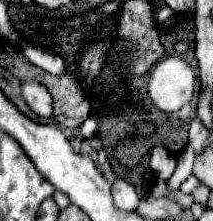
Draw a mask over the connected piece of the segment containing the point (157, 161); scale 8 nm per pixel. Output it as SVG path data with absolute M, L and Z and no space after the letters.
M155 146L151 150L151 162L149 162L149 166L157 174L159 180L169 180L171 174L173 174L175 162L173 162L173 156L163 146Z

